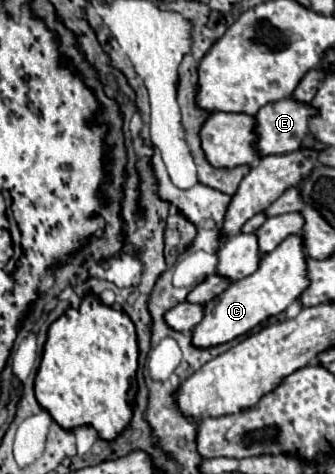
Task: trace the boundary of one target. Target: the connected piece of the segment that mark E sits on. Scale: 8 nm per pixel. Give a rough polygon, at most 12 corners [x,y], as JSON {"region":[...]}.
{"region":[[295,98],[263,106],[259,156],[285,154],[309,136],[319,110]]}

